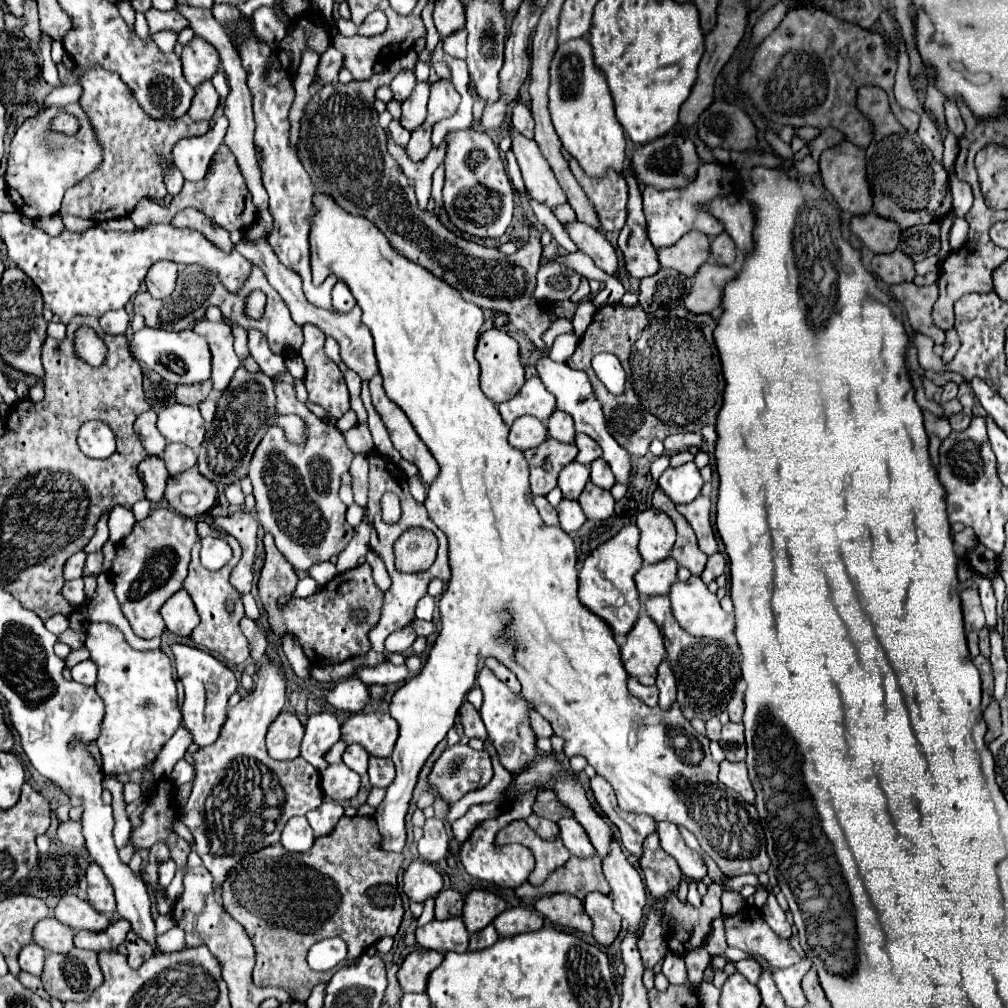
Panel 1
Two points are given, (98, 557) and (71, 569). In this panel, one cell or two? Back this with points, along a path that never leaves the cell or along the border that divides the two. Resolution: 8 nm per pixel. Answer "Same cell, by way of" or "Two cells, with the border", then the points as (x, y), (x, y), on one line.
Two cells, with the border (82, 577), (88, 552)

